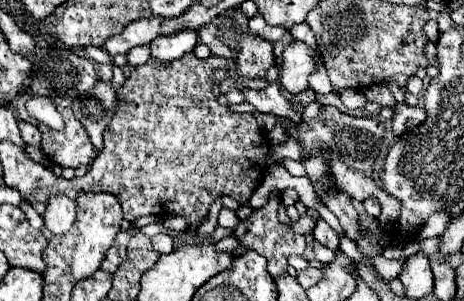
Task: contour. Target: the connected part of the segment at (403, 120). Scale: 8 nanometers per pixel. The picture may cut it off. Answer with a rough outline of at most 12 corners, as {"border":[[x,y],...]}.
{"border":[[393,107],[393,133],[417,127],[425,117],[421,107]]}

